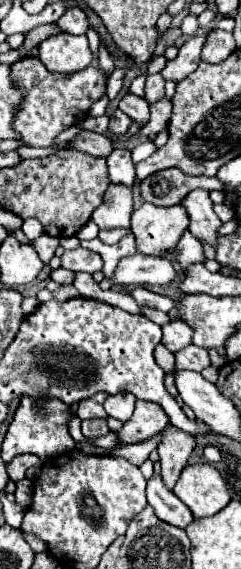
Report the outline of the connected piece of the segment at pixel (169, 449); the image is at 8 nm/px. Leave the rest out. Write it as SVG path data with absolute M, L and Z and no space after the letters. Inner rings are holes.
M172 425L164 429L162 439L158 443L158 453L160 453L160 465L162 465L162 479L168 489L174 489L194 447L196 447L194 435L186 435L184 431L178 431Z

